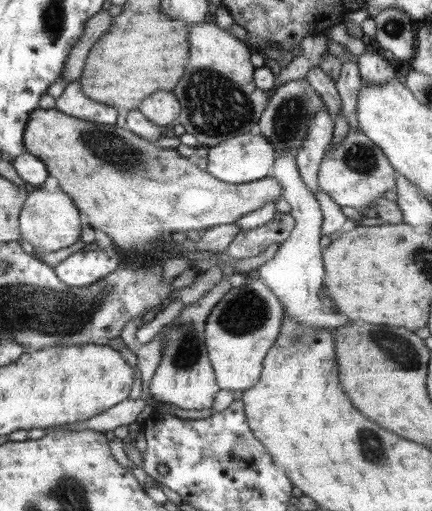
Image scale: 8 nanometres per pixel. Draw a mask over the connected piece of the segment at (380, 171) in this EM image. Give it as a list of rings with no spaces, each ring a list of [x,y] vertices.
[[[350,130],[334,152],[330,152],[321,161],[319,167],[319,187],[325,191],[340,207],[354,207],[364,212],[375,199],[385,197],[386,191],[397,187],[396,171],[382,149],[366,137],[360,130]]]

